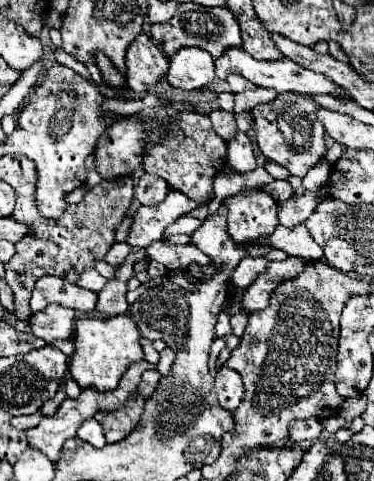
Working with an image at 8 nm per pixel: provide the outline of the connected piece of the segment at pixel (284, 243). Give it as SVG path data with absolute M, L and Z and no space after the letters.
M278 225L272 235L260 237L256 245L268 245L272 249L284 251L290 257L304 257L306 261L318 261L322 257L320 245L310 237L304 225L296 225L296 227Z

